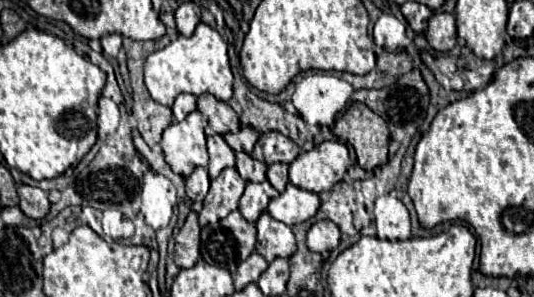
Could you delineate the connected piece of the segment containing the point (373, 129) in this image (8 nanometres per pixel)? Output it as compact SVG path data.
M351 103L333 125L333 133L353 145L363 169L375 169L389 161L387 123L365 103Z

